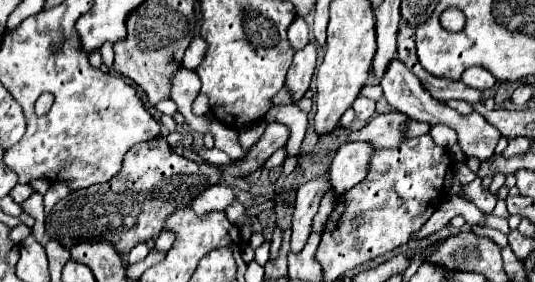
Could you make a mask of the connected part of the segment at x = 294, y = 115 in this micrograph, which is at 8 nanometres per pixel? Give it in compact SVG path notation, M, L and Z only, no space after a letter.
M294 104L271 105L271 109L265 113L265 117L259 123L283 123L291 129L291 137L287 141L287 155L299 157L299 149L307 131L308 116Z

